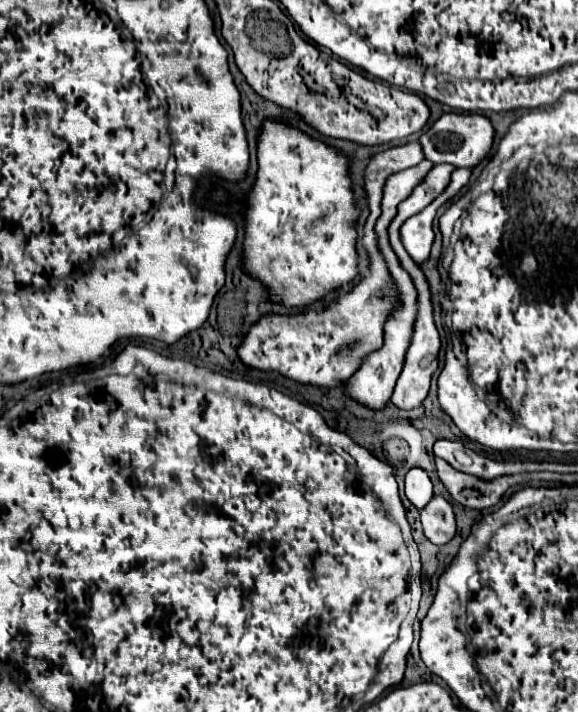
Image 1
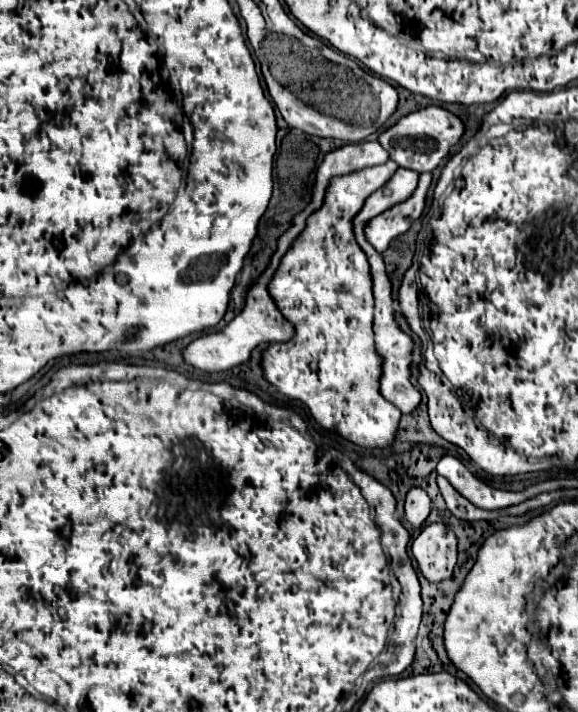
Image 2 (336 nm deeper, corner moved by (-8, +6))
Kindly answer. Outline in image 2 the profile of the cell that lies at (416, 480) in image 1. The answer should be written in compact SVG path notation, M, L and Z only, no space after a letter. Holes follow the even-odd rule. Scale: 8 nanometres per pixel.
M412 487L406 495L404 517L412 527L422 527L426 517L430 515L430 497L420 487Z

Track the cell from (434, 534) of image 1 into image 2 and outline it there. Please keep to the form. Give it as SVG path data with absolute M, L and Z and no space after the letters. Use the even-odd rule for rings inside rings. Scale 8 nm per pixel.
M432 523L412 543L412 557L420 573L430 583L440 583L452 575L456 565L456 535L444 523Z

